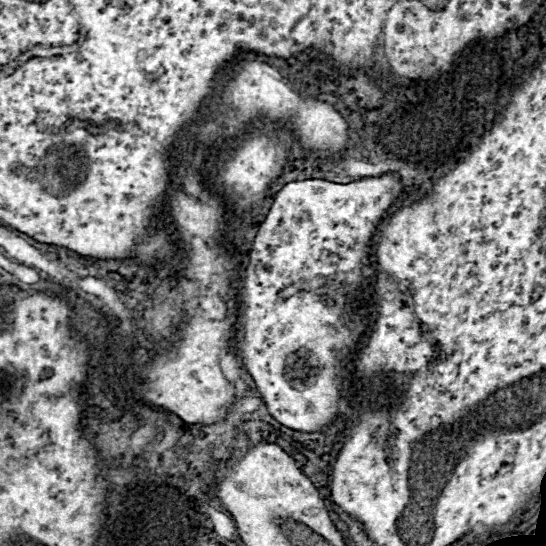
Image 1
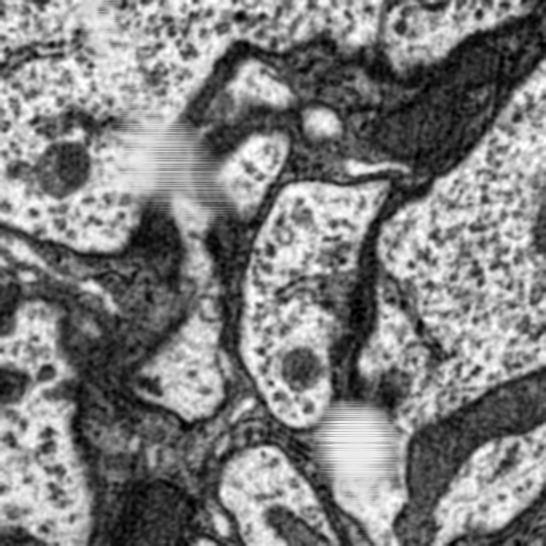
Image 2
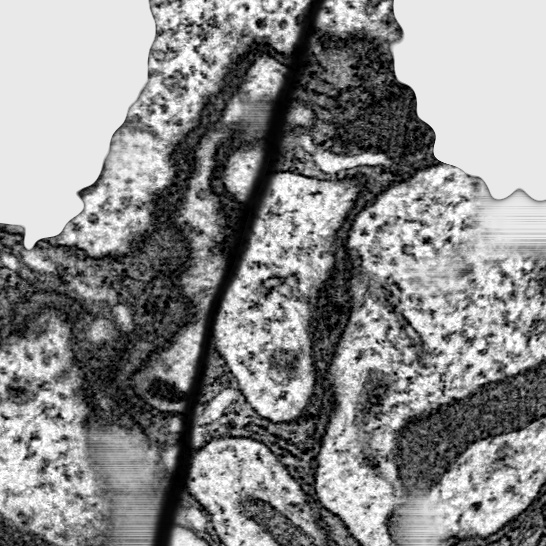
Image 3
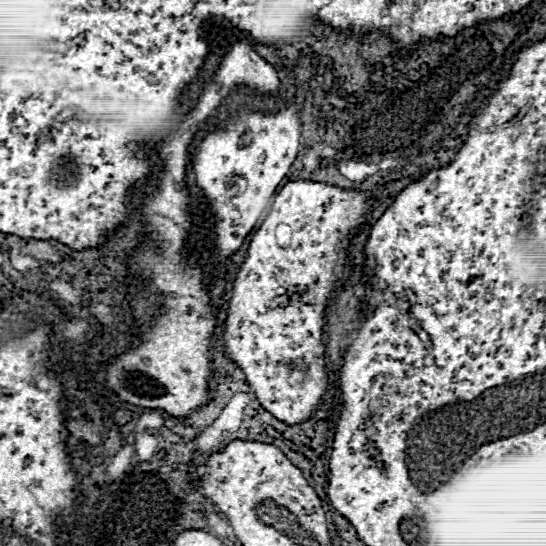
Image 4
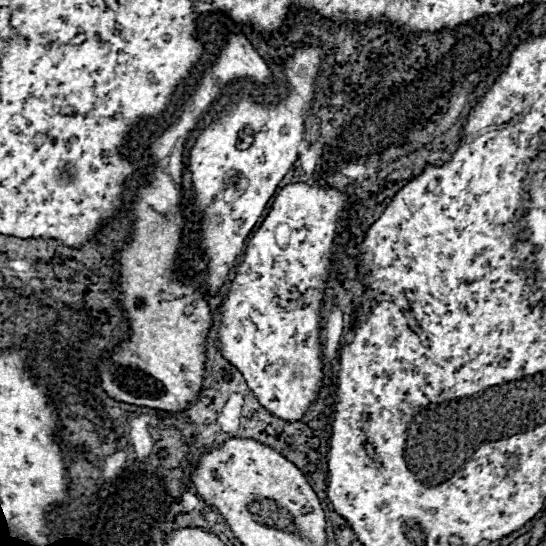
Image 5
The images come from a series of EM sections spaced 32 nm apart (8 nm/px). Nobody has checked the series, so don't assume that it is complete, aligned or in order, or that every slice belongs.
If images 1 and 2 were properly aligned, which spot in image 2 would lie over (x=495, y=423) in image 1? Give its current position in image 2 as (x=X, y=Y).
(x=495, y=423)

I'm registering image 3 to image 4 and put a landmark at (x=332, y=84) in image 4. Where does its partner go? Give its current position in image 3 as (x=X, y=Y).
(x=310, y=78)

